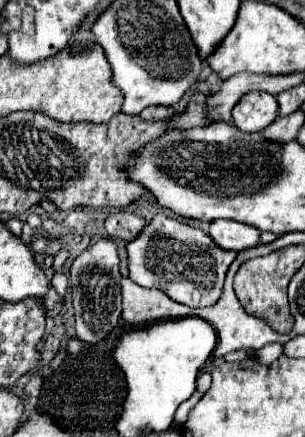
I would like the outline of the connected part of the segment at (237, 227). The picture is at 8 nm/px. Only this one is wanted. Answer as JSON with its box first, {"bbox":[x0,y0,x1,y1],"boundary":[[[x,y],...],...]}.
{"bbox":[210,220,260,250],"boundary":[[[214,220],[210,224],[210,236],[220,248],[226,250],[246,250],[252,248],[260,242],[260,232],[258,228],[250,228],[250,224],[238,224],[236,220]]]}

